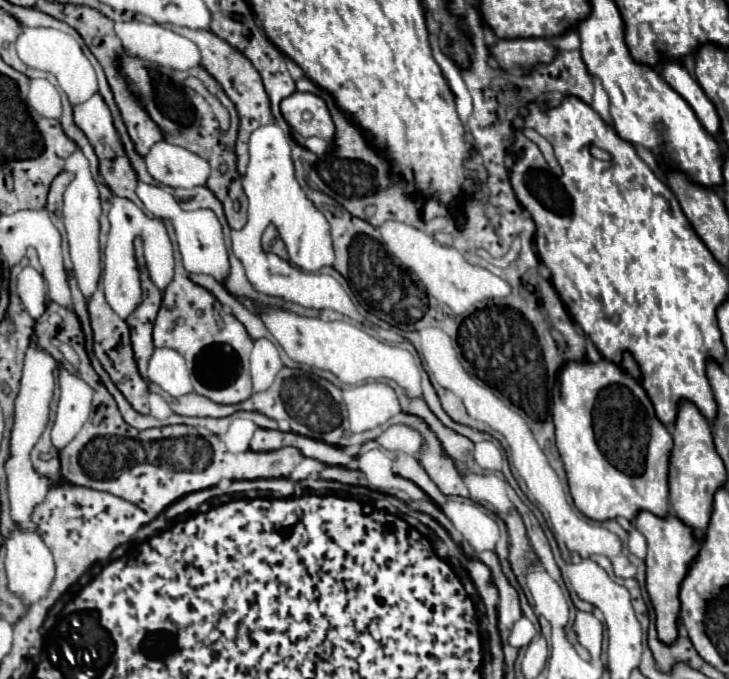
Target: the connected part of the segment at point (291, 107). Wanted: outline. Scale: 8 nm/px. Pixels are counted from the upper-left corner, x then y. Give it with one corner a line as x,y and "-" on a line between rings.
296,90
280,102
280,112
300,142
310,136
320,136
328,144
334,142
336,126
326,102
320,96

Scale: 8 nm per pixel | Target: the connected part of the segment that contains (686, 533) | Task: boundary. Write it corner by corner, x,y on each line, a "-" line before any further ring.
640,510
634,518
634,526
638,532
646,536
648,554
646,554
646,590
650,594
652,606
656,610
658,636
662,642
674,642
678,636
676,620
678,620
678,582
682,582
682,574
686,574
686,562
698,554
698,538
690,526
686,526
680,518
666,514
656,516
652,512

